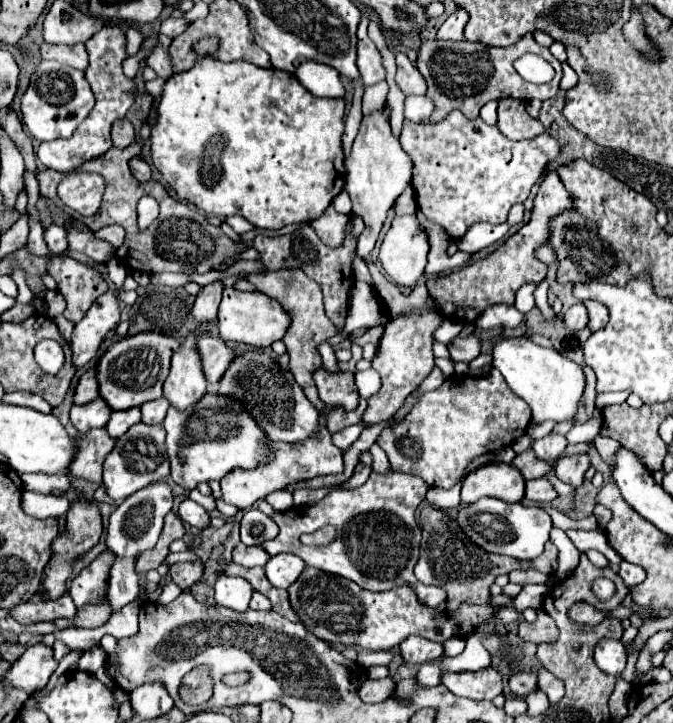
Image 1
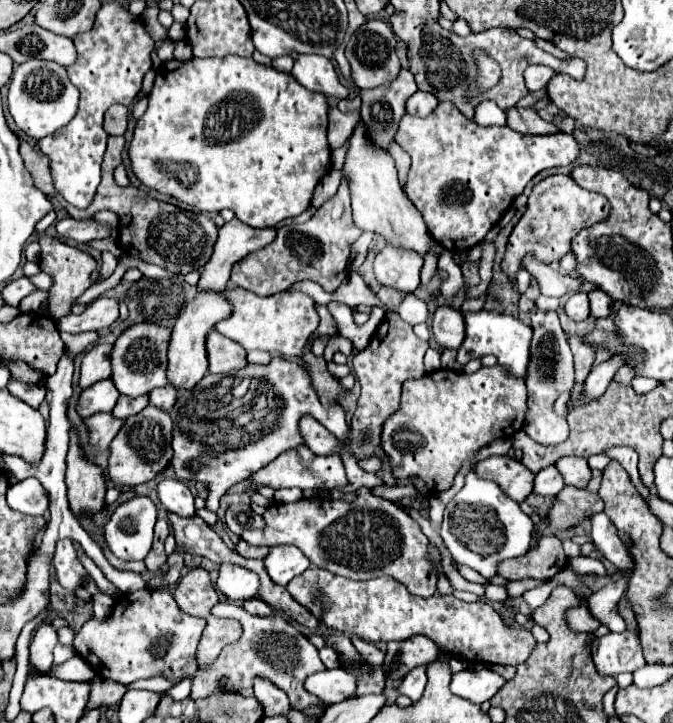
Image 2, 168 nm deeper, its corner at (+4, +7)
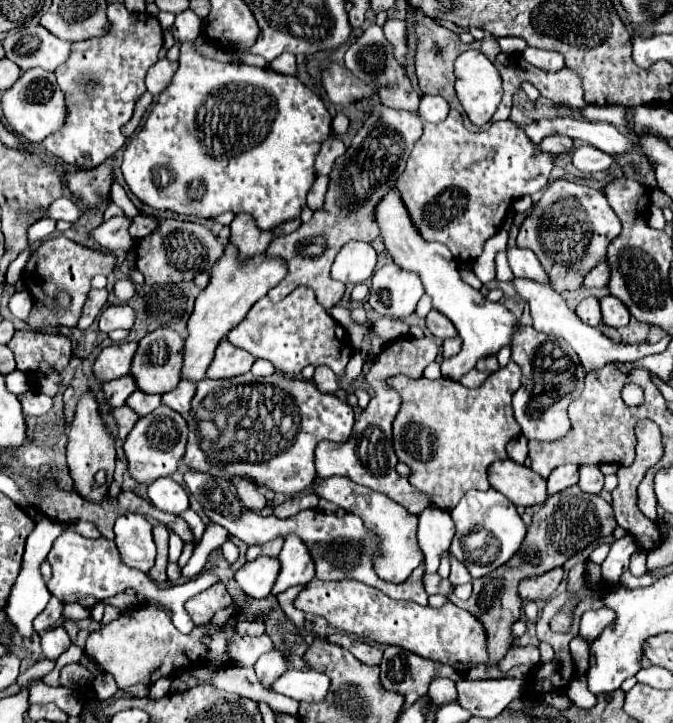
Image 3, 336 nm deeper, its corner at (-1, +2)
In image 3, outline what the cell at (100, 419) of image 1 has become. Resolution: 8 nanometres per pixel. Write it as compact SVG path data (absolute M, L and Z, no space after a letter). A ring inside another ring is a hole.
M124 375L122 379L114 379L114 381L102 385L104 399L112 409L122 407L124 401L128 399L128 395L132 395L134 391L136 391L136 383L134 383L134 379L130 375Z

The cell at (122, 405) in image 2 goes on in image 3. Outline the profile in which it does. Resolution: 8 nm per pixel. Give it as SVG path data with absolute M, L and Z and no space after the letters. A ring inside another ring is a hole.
M134 391L128 399L126 405L138 413L138 415L148 415L152 413L156 407L160 407L160 395L146 395L142 391Z

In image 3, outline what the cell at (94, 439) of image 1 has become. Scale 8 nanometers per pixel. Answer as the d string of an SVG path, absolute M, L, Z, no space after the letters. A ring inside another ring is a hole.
M124 405L124 407L114 409L114 411L112 411L112 417L114 417L116 425L118 425L118 437L124 441L124 439L128 437L128 433L132 431L132 427L136 425L138 415L136 415L134 411L130 411L130 407Z

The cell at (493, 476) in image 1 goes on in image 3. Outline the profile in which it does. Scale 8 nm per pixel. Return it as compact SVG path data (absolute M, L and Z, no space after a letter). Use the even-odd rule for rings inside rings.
M512 459L494 461L488 467L488 483L492 489L506 495L514 505L532 507L546 501L546 481L530 467Z

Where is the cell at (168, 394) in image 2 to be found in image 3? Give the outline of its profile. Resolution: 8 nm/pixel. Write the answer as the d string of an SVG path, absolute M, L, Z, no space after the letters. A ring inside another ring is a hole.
M180 381L178 387L170 393L164 393L162 395L162 403L170 409L174 409L176 413L180 415L186 415L190 411L190 401L194 397L194 391L196 391L196 385L190 383L190 381Z

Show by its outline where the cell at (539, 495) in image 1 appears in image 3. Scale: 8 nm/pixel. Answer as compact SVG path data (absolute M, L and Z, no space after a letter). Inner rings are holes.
M572 465L556 467L546 481L548 481L548 495L556 495L556 493L568 489L570 485L578 483L578 467L576 465L574 465L574 469L572 469Z

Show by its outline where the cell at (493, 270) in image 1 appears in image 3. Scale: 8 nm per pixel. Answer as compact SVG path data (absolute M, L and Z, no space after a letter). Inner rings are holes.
M558 179L546 187L542 199L532 209L532 215L522 223L518 247L530 247L538 255L540 263L546 265L554 289L562 293L582 285L582 275L604 259L608 243L618 233L620 219L598 189Z

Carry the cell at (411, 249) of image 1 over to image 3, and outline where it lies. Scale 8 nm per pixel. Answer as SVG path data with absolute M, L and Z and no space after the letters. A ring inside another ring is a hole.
M388 263L374 271L368 303L380 315L406 317L414 313L422 295L424 287L418 273L406 271L396 263Z

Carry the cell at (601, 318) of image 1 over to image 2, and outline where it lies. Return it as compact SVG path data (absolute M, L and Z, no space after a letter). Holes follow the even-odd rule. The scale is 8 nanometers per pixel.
M603 290L589 292L589 302L591 302L591 316L595 318L607 318L613 312L613 300Z

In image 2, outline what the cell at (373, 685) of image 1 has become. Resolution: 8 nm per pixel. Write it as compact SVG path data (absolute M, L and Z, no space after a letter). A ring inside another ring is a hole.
M333 668L309 674L303 686L309 694L315 694L323 704L329 706L343 702L355 692L355 678L351 678L351 674L347 674L343 668Z

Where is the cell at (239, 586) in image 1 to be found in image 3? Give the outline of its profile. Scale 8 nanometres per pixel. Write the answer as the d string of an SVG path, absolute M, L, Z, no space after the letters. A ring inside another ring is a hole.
M258 557L250 563L244 563L236 571L234 579L248 597L262 599L262 597L270 595L276 575L278 575L278 559Z

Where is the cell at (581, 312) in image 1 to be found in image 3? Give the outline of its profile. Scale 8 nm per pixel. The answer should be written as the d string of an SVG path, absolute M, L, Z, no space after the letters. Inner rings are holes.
M586 297L578 303L576 307L576 315L586 323L586 325L592 325L596 327L602 319L602 313L600 313L600 307L598 307L598 301L594 297Z

